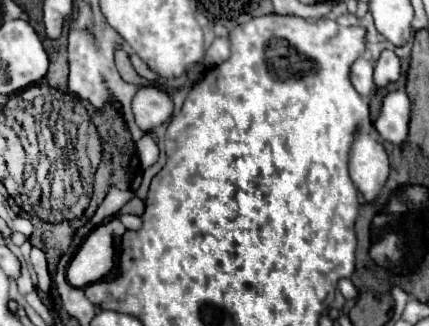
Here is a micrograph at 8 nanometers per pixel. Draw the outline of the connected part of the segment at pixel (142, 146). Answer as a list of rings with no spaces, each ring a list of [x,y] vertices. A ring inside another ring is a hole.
[[[146,133],[138,143],[136,143],[138,155],[140,155],[140,163],[144,169],[148,169],[150,165],[154,165],[158,161],[158,145],[156,141]]]

